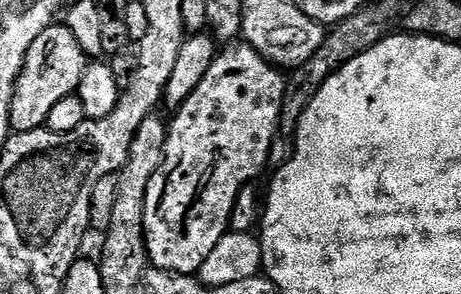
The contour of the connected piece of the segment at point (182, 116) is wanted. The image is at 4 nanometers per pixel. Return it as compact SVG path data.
M239 45L228 46L216 54L213 65L209 65L209 73L201 77L201 85L197 85L197 89L193 89L193 93L189 93L187 100L174 112L175 120L173 118L170 120L165 145L165 161L161 169L157 169L157 173L149 181L149 193L145 199L145 241L147 242L147 258L152 268L174 272L176 275L194 276L201 269L201 265L205 265L205 257L213 253L217 241L221 241L221 237L227 235L231 226L231 214L234 206L237 205L239 194L243 192L244 187L254 184L256 182L254 179L271 163L271 150L279 135L279 118L289 90L289 79L286 79L283 76L286 74L266 59L260 51L255 51L250 45L235 46Z

